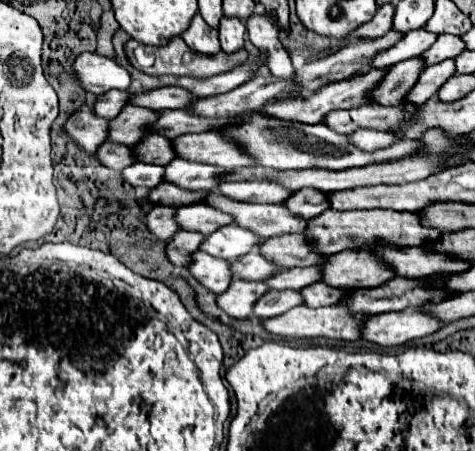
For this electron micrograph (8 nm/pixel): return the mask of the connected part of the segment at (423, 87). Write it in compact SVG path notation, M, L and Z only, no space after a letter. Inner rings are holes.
M446 59L444 63L428 67L426 71L420 73L416 85L408 91L408 97L404 97L402 103L416 103L416 105L426 103L430 97L434 97L438 93L442 83L452 75L454 75L454 61L452 59Z

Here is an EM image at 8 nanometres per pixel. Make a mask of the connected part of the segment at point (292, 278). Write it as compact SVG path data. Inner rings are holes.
M320 267L284 269L284 271L280 271L278 275L274 275L272 279L266 279L266 281L272 289L296 289L296 291L300 291L300 289L312 285L312 283L322 281L322 269Z

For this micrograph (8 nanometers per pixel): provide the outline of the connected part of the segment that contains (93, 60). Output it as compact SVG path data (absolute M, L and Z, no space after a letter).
M98 53L78 55L74 61L74 73L78 75L78 83L94 95L102 95L110 89L128 89L132 81L124 67Z

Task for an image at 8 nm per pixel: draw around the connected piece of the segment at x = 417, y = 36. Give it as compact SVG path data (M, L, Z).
M424 27L422 29L416 29L416 31L408 31L396 45L380 51L370 61L370 67L368 69L386 69L386 67L392 67L392 65L396 65L400 61L412 59L412 57L420 55L422 51L426 51L436 41L436 37L438 35L428 33Z

